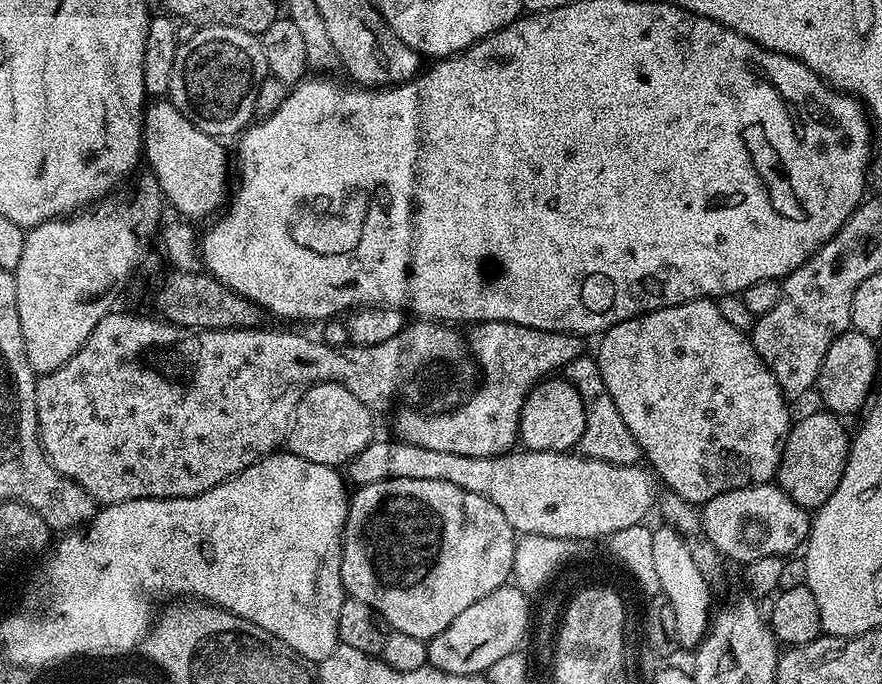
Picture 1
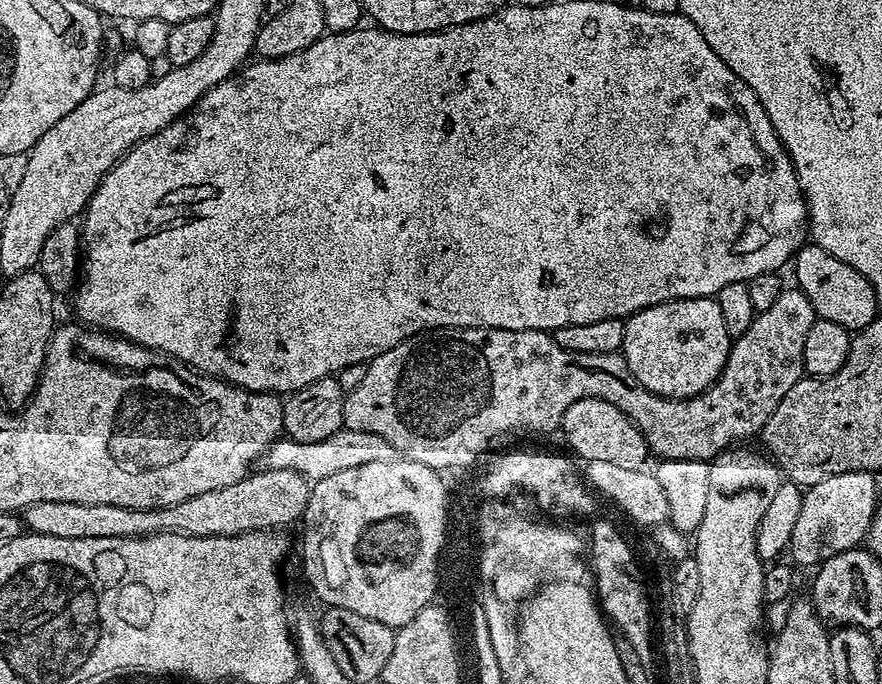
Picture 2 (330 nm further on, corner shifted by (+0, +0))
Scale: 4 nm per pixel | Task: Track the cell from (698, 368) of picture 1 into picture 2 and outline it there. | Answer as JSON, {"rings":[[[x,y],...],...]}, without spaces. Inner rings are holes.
{"rings":[[[699,296],[685,300],[667,300],[627,317],[624,320],[622,355],[641,388],[656,396],[665,396],[668,400],[688,400],[699,392],[706,391],[713,382],[720,379],[732,342],[733,337],[728,335],[718,302],[711,296]]]}

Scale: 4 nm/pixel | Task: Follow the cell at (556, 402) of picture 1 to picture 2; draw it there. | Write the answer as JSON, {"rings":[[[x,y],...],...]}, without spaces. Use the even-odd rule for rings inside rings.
{"rings":[[[582,398],[574,402],[574,406],[570,406],[564,415],[563,432],[569,446],[581,456],[581,461],[584,462],[589,460],[611,462],[626,470],[634,470],[644,468],[646,464],[644,459],[649,459],[650,456],[648,443],[644,441],[634,422],[626,418],[626,414],[618,410],[618,406],[598,398]]]}

